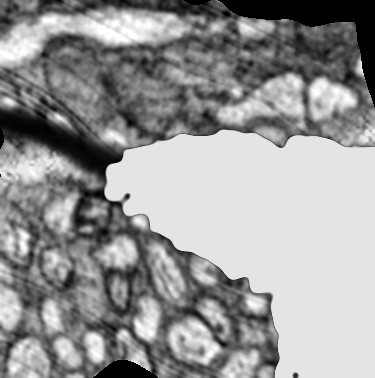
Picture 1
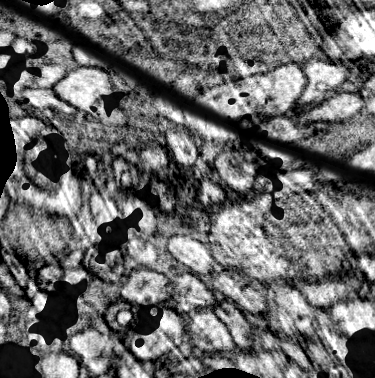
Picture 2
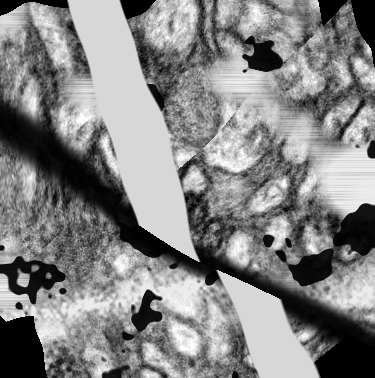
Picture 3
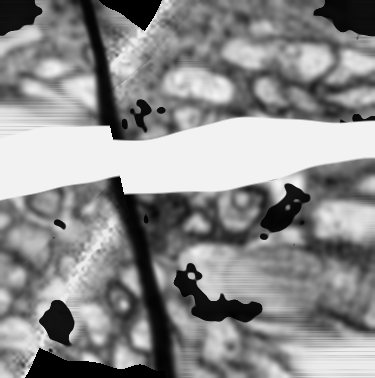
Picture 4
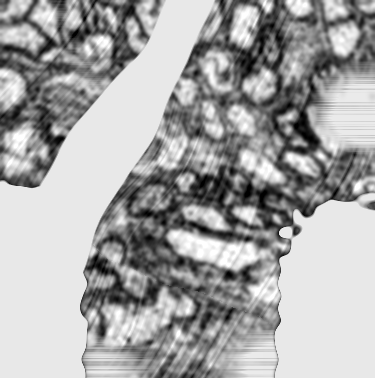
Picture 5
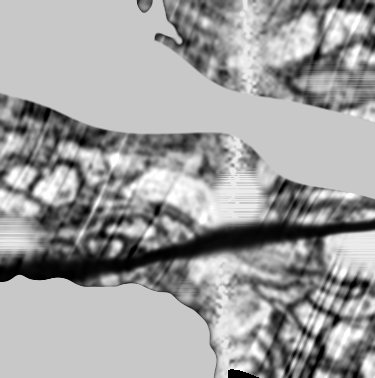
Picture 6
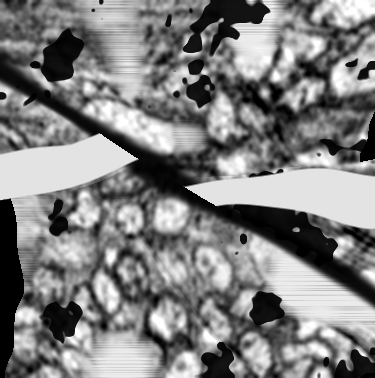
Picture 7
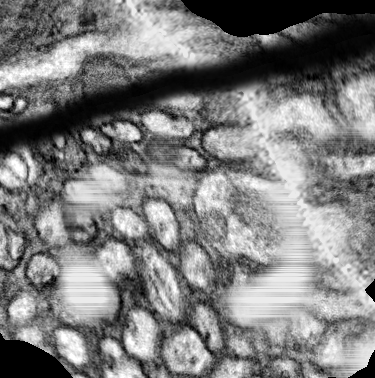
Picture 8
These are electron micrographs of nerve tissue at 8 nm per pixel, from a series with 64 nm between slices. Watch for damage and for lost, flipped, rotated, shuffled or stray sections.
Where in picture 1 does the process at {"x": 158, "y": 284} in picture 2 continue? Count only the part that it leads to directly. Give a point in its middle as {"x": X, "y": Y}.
{"x": 119, "y": 253}

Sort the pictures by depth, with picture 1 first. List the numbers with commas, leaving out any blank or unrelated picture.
1, 8, 5, 3, 6, 7, 4, 2

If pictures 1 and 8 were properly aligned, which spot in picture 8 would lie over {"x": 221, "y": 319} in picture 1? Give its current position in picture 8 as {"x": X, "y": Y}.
{"x": 209, "y": 326}

